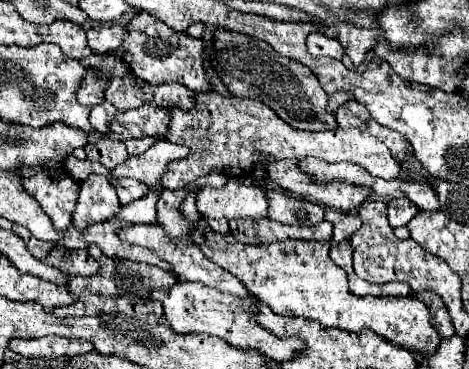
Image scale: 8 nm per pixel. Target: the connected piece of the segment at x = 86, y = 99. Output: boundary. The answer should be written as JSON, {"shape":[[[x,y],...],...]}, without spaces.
{"shape":[[[88,70],[88,74],[84,76],[84,82],[80,86],[80,90],[76,92],[78,102],[86,108],[92,108],[96,104],[100,104],[104,100],[104,88],[106,88],[106,80],[100,80],[94,76],[92,70]]]}

